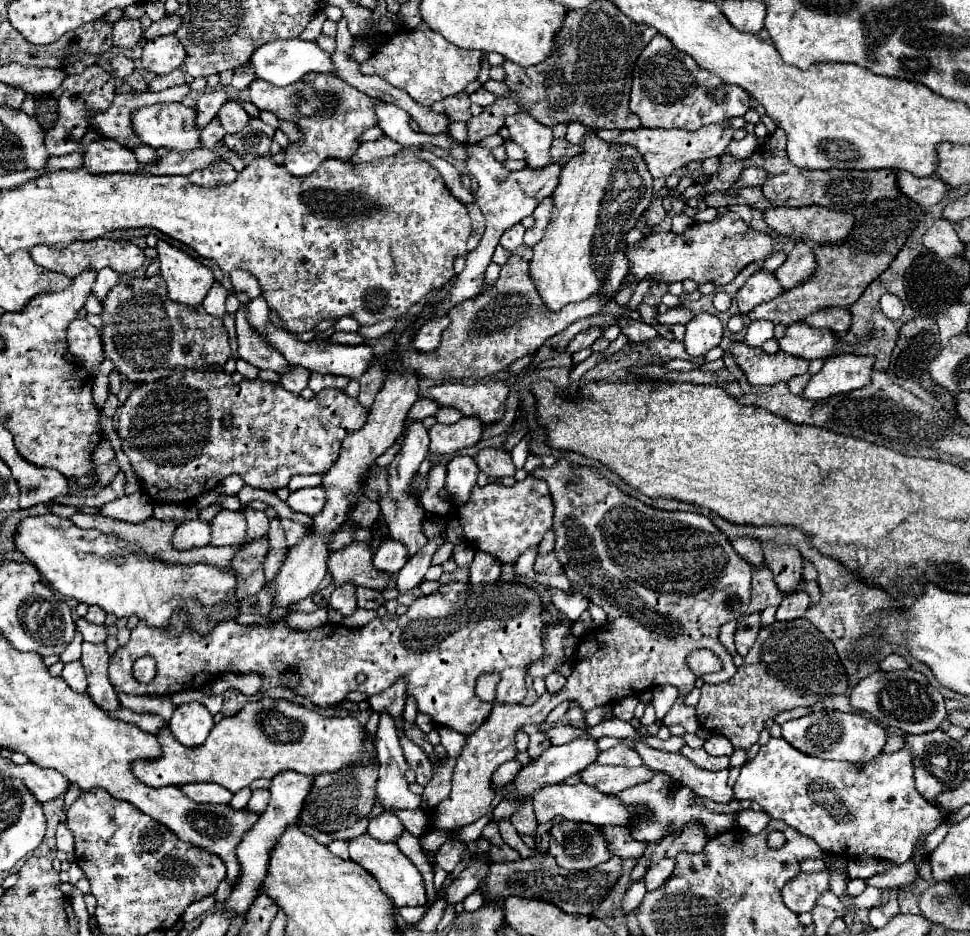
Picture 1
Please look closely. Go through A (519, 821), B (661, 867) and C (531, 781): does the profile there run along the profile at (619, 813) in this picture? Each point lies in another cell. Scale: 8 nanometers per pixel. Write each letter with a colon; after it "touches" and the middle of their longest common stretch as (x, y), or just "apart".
A: touches (533, 810)
B: apart
C: touches (543, 785)

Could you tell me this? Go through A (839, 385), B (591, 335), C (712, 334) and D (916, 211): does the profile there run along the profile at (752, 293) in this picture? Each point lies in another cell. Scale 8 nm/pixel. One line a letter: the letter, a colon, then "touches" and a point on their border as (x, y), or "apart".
A: apart
B: apart
C: apart
D: touches (767, 301)

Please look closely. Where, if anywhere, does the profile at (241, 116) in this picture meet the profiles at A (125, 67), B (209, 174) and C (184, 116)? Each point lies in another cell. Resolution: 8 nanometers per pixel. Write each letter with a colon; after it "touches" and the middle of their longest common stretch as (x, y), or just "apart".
A: apart
B: apart
C: apart

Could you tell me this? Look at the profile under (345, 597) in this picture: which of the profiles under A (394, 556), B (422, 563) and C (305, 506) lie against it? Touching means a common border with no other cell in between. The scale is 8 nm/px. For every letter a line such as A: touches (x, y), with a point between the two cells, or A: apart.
A: apart
B: apart
C: apart

